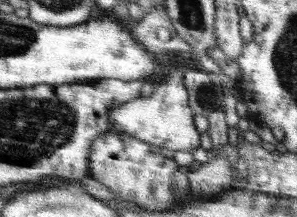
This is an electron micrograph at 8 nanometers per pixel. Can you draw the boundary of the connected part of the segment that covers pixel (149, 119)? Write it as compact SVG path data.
M165 70L151 96L141 96L121 104L107 114L112 130L127 133L159 149L166 148L189 153L200 148L202 134L195 127L195 114L188 105L188 94L183 79L184 73L180 70Z

